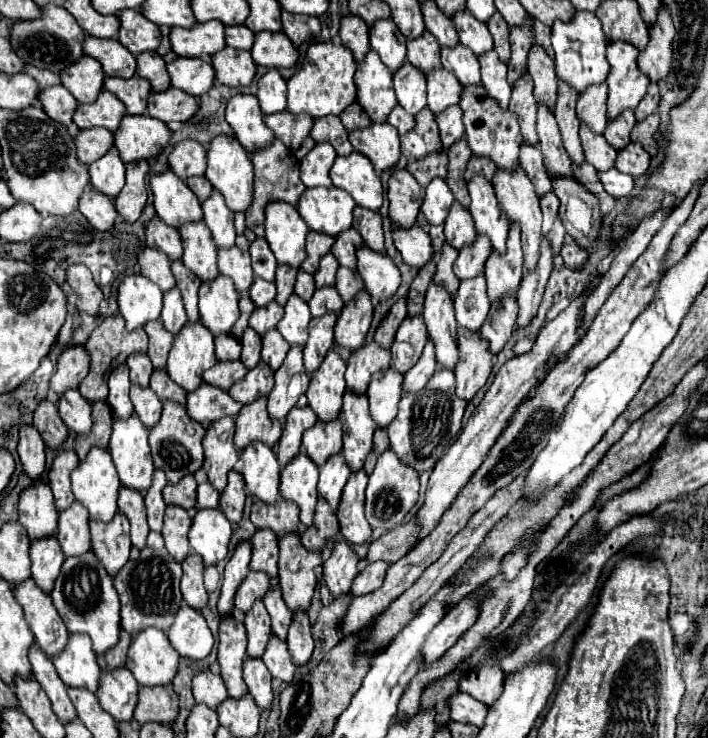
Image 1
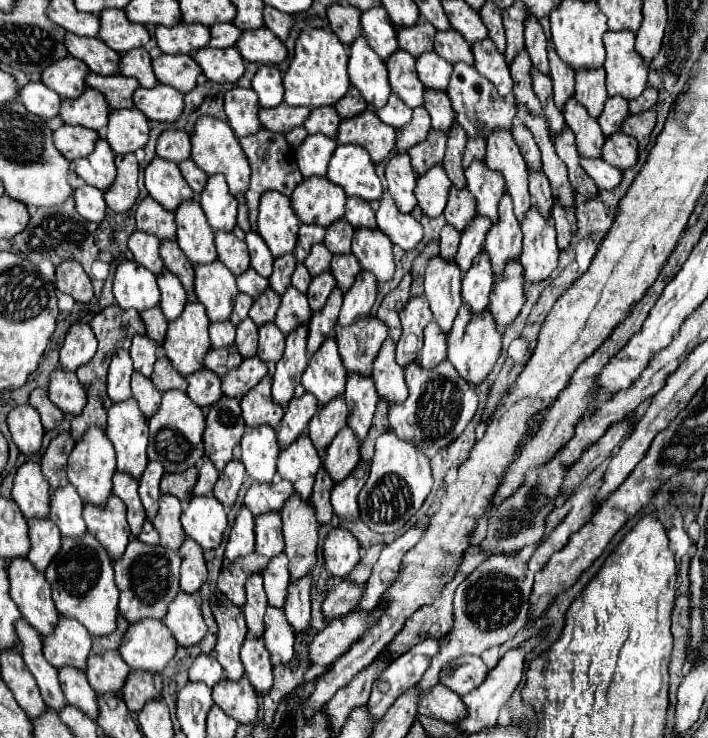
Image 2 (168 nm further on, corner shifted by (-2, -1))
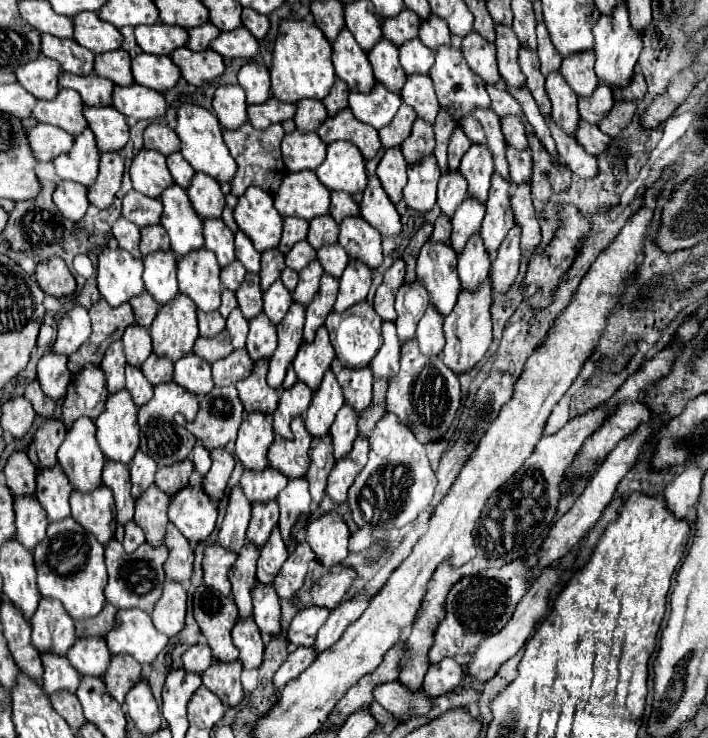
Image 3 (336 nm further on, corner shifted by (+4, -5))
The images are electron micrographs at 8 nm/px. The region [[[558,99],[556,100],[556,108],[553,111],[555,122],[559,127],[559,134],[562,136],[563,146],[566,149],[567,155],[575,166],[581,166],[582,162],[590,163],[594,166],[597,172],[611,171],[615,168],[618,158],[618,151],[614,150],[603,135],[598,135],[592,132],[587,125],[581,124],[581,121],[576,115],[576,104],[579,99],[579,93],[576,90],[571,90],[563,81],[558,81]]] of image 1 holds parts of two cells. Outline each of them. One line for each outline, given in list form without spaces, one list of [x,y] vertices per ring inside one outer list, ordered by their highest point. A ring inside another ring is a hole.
[[[558,81],[558,99],[556,108],[553,111],[555,122],[559,127],[559,134],[562,136],[563,146],[567,155],[575,166],[581,166],[585,162],[585,155],[579,136],[581,121],[576,115],[576,104],[579,93],[571,90],[563,81]]]
[[[581,124],[579,129],[585,162],[594,166],[597,172],[611,171],[615,168],[618,158],[618,151],[614,150],[603,135],[592,132],[587,125]]]

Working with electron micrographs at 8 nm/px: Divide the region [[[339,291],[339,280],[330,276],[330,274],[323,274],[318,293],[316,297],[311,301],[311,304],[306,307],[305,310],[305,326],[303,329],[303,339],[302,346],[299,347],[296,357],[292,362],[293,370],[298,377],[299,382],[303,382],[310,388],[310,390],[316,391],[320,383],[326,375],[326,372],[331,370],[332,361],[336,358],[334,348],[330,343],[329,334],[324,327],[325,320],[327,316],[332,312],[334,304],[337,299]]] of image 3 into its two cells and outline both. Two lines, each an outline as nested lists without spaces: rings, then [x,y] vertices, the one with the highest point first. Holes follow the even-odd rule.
[[[323,274],[318,293],[305,310],[305,326],[303,339],[306,343],[314,341],[316,332],[325,324],[327,316],[332,312],[339,291],[339,280]]]
[[[324,326],[318,329],[314,341],[302,342],[291,365],[299,382],[303,382],[313,391],[318,390],[324,375],[331,370],[332,361],[336,358],[328,335]]]

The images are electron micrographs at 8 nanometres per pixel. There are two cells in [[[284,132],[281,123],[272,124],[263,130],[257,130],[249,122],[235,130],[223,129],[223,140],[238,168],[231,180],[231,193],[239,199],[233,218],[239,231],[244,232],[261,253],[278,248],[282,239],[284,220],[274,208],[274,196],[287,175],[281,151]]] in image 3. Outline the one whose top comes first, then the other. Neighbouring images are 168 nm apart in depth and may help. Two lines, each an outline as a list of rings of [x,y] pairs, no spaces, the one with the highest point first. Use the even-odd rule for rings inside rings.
[[[249,122],[235,130],[223,129],[223,140],[238,168],[234,179],[231,180],[231,193],[238,199],[249,186],[258,186],[274,196],[278,193],[282,179],[287,175],[281,151],[284,132],[281,123],[272,124],[263,130],[257,130]]]
[[[249,186],[233,211],[239,231],[244,232],[258,252],[278,248],[284,220],[274,208],[274,195],[258,186]]]

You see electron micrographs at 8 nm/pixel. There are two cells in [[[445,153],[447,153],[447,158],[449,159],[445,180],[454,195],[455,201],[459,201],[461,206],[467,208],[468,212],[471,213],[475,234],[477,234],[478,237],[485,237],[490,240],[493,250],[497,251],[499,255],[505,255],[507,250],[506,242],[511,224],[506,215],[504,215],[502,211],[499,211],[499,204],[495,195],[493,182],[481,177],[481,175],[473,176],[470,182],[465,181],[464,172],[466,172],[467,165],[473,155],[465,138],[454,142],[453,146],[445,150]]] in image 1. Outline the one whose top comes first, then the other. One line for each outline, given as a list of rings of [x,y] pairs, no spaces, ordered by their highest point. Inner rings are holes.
[[[465,138],[454,142],[447,150],[447,158],[449,159],[447,167],[446,183],[455,201],[459,201],[461,206],[467,208],[470,206],[471,198],[469,195],[467,182],[464,179],[464,172],[466,172],[467,165],[472,157],[472,150]]]
[[[476,175],[467,182],[467,187],[471,198],[467,210],[471,213],[475,234],[490,240],[493,250],[505,255],[511,224],[506,215],[499,211],[493,182]]]

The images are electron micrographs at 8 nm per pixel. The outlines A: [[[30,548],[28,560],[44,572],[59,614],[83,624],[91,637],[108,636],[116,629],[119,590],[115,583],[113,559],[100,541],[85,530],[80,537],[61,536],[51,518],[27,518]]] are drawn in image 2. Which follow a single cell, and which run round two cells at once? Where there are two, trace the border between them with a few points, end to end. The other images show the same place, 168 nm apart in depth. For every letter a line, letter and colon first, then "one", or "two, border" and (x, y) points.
A: two, border (61, 536), (59, 548), (44, 571)

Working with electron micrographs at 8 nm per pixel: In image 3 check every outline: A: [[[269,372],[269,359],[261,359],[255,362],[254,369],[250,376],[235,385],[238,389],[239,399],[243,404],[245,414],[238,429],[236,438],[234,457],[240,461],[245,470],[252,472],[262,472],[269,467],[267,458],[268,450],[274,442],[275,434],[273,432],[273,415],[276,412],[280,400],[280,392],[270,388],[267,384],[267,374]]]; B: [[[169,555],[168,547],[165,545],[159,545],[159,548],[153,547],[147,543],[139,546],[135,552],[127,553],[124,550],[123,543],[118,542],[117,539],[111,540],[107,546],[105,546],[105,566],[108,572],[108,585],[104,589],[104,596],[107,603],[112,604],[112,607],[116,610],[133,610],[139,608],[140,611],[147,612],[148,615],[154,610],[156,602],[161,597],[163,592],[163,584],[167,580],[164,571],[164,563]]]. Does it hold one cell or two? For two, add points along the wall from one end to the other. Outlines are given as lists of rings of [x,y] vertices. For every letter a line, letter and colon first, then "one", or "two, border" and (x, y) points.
A: two, border (245, 413), (262, 411), (271, 416)
B: one

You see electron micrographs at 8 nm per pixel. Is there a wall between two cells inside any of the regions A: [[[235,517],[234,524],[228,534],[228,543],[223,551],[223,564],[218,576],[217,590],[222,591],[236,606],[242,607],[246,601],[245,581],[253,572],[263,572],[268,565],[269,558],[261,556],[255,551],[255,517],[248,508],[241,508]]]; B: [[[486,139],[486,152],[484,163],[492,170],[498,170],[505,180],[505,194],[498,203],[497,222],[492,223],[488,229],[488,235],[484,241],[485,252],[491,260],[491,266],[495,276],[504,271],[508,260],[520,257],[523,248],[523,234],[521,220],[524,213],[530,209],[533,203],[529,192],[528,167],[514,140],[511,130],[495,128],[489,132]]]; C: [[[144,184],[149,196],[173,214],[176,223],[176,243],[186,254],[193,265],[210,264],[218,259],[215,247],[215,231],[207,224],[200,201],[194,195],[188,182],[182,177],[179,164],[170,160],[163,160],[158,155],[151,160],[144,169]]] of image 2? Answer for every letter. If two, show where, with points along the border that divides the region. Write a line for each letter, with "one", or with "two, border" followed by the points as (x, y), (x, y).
A: two, border (254, 551), (240, 554), (235, 558), (223, 558)
B: two, border (505, 193), (511, 199), (513, 214), (520, 221)
C: two, border (194, 197), (184, 199), (175, 208), (174, 212)

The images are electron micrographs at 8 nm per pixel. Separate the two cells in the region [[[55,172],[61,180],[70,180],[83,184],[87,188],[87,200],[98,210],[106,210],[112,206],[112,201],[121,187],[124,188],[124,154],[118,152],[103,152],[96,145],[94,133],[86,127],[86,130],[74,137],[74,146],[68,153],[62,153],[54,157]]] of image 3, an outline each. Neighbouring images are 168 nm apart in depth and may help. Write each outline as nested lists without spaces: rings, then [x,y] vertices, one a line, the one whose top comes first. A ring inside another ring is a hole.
[[[86,130],[74,137],[74,146],[68,153],[54,157],[55,172],[61,180],[70,180],[88,187],[94,184],[99,173],[100,149],[94,133]]]
[[[103,152],[99,157],[99,173],[94,184],[87,189],[87,200],[98,210],[106,210],[121,187],[124,188],[124,154]]]

